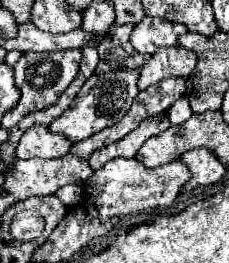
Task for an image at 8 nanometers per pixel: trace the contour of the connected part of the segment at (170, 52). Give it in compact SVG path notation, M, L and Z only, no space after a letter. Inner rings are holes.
M163 47L151 55L143 65L137 87L143 91L149 85L161 83L169 77L187 77L197 65L197 55L183 47Z

